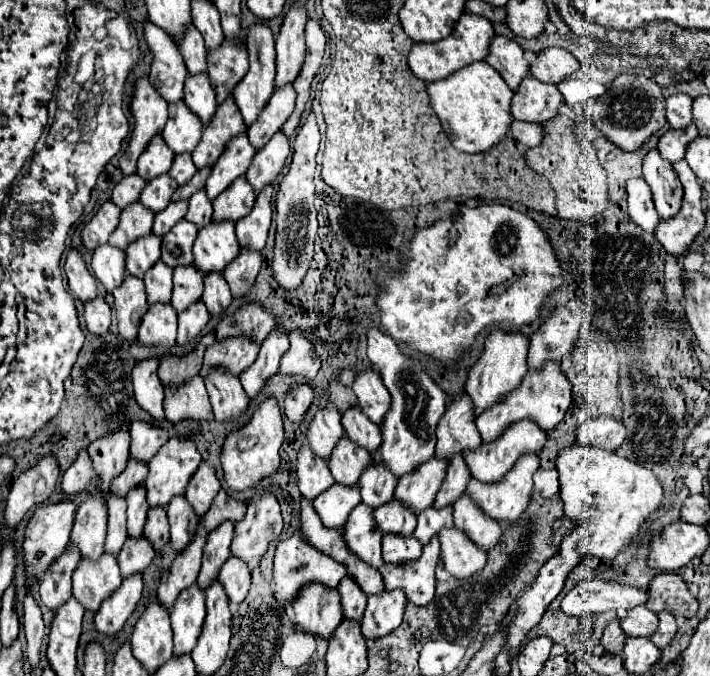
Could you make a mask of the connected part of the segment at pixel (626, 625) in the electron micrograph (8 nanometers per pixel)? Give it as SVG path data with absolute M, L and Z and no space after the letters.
M637 605L621 619L621 627L631 637L649 637L657 629L657 615L651 613L645 605Z

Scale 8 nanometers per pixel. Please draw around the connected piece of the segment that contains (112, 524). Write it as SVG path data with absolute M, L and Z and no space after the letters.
M111 493L111 497L107 499L107 507L109 507L109 527L107 527L105 551L119 555L127 539L127 517L125 517L127 503L123 497L115 497L115 493Z

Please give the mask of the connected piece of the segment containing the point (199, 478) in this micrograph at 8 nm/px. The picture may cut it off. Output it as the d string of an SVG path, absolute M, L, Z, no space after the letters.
M201 461L201 467L195 471L195 477L191 477L191 483L187 483L187 489L185 489L185 497L193 505L197 515L207 513L219 487L221 485L215 475L215 469L207 461Z

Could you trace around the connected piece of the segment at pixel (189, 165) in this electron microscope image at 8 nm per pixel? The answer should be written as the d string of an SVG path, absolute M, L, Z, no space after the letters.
M181 153L179 157L175 157L169 175L171 175L179 185L185 185L195 171L197 171L197 169L195 169L195 163L191 161L191 155L189 155L189 153Z

